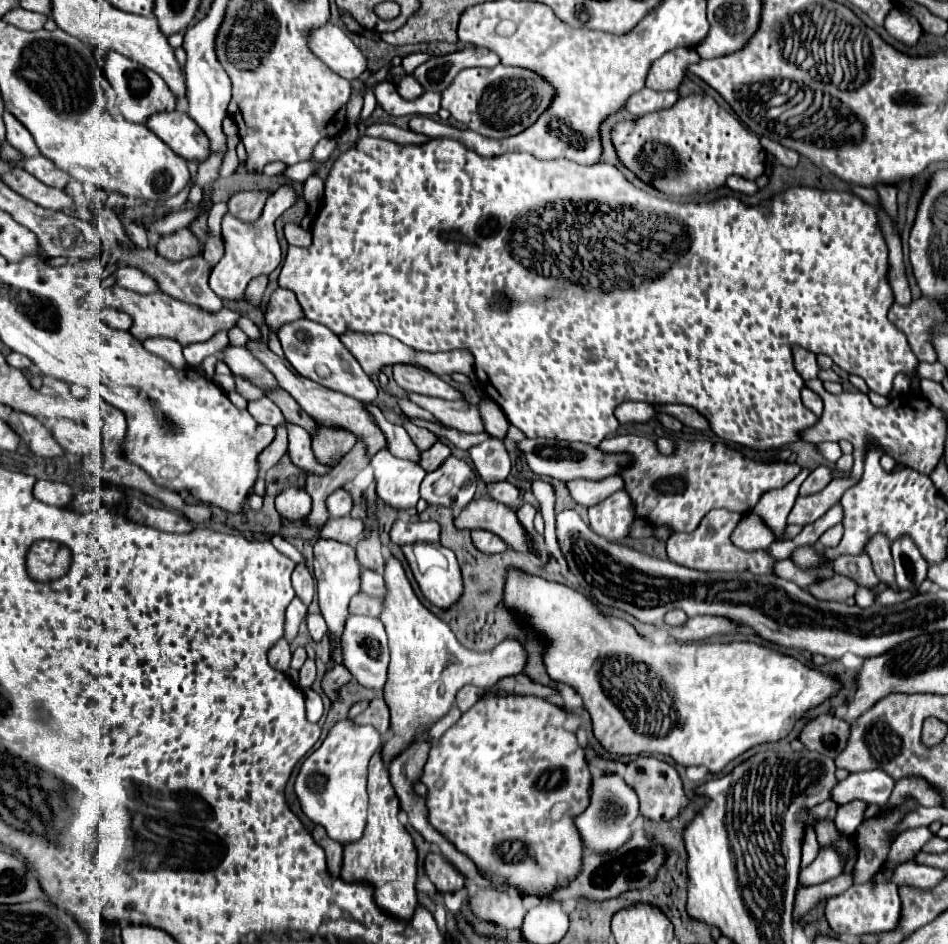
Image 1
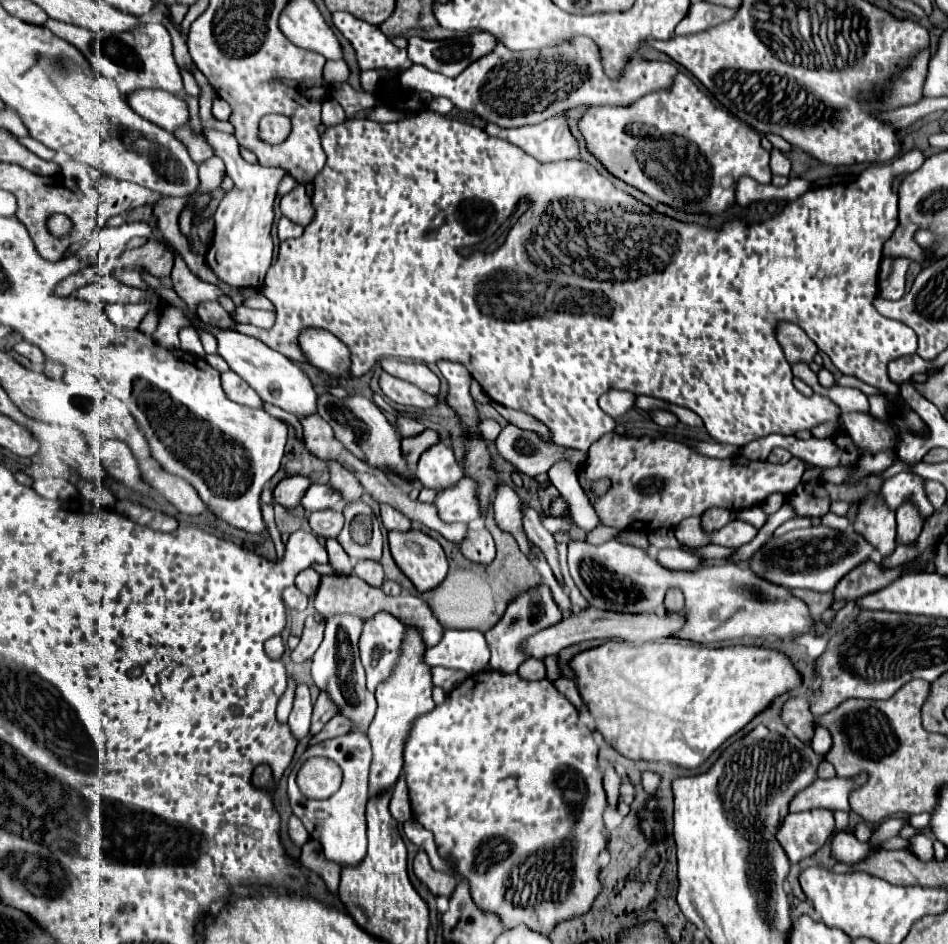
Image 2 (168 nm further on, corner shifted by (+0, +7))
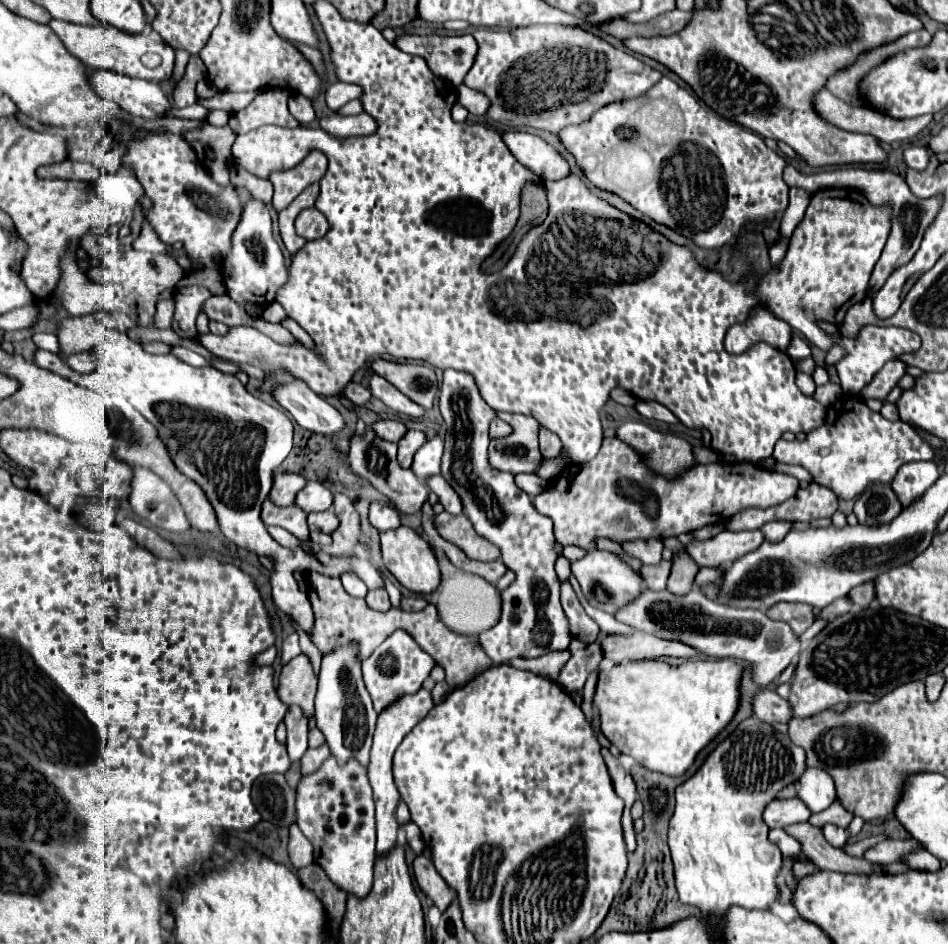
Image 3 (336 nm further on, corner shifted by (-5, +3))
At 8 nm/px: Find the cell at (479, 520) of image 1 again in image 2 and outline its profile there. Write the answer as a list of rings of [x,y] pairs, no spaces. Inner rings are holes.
[[[461,479],[455,485],[441,489],[435,505],[445,523],[471,523],[483,519],[475,497],[475,483],[471,479]]]

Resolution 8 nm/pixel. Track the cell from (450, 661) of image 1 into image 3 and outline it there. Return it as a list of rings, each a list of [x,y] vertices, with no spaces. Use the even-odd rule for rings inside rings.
[[[422,687],[418,693],[402,695],[400,699],[396,699],[396,703],[392,707],[386,707],[378,715],[378,723],[376,723],[376,731],[374,731],[374,745],[372,745],[372,751],[370,751],[370,765],[368,765],[368,779],[370,779],[372,791],[374,791],[374,803],[376,803],[376,835],[378,835],[376,851],[378,851],[378,855],[388,853],[398,841],[396,807],[400,803],[400,793],[396,791],[396,783],[392,779],[392,757],[394,757],[394,751],[400,745],[400,741],[404,739],[404,735],[420,719],[424,719],[432,707],[434,707],[432,695],[430,695],[430,691],[426,687]]]

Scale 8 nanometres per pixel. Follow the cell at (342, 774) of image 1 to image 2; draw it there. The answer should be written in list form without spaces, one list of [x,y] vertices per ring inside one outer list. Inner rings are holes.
[[[347,733],[337,739],[329,739],[327,743],[319,743],[315,747],[309,747],[301,763],[309,757],[327,757],[333,759],[341,771],[343,771],[343,783],[341,791],[337,791],[327,801],[311,801],[303,797],[295,783],[295,775],[289,777],[289,805],[293,809],[293,815],[297,815],[305,829],[309,831],[311,839],[319,841],[323,847],[323,853],[329,861],[341,865],[341,867],[357,867],[365,855],[367,855],[367,835],[365,835],[365,805],[367,805],[367,777],[369,777],[369,765],[371,765],[371,745],[365,733]]]

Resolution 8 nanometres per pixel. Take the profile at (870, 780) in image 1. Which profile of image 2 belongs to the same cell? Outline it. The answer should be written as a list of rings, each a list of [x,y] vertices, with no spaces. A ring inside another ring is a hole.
[[[857,775],[855,779],[839,779],[833,777],[829,781],[823,779],[815,779],[809,787],[805,787],[803,791],[799,791],[793,801],[789,803],[789,813],[799,813],[799,811],[809,811],[809,809],[817,809],[817,807],[825,807],[825,809],[841,809],[841,811],[849,812],[849,793],[851,789],[863,785],[867,781],[867,775]]]

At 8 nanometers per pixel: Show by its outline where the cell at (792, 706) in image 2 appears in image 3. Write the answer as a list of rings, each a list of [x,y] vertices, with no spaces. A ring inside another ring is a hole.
[[[760,691],[754,699],[754,715],[766,723],[790,723],[792,707],[774,691]]]

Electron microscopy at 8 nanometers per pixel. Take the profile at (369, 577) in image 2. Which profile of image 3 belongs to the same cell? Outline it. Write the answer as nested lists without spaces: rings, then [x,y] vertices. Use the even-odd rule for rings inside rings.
[[[378,587],[378,589],[370,589],[368,595],[366,595],[366,603],[372,607],[372,609],[378,609],[378,611],[388,611],[392,605],[390,605],[390,599],[388,599],[388,593],[384,587]]]

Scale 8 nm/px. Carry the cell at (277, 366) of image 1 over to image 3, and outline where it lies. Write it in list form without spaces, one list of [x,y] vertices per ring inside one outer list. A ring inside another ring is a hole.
[[[370,425],[366,427],[366,431],[362,435],[358,435],[358,433],[352,435],[348,461],[350,461],[352,471],[356,475],[364,477],[366,481],[370,481],[380,493],[384,493],[396,505],[396,509],[400,509],[404,513],[418,513],[422,509],[422,503],[428,497],[428,487],[420,479],[416,479],[416,475],[412,475],[412,469],[400,467],[400,463],[396,459],[396,443],[388,443],[388,441],[380,439],[376,435],[376,431],[372,431]]]

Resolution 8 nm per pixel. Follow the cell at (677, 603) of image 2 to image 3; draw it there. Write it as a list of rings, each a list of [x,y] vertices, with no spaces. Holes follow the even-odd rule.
[[[688,553],[678,555],[678,557],[674,555],[674,567],[668,577],[666,589],[672,591],[672,595],[686,595],[686,591],[690,591],[694,587],[694,577],[696,577],[698,569],[700,567],[690,559]]]

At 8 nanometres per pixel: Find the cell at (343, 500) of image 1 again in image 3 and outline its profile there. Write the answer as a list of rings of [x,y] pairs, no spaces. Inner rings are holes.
[[[310,481],[298,495],[296,495],[296,505],[304,509],[306,513],[312,511],[326,511],[332,507],[332,493],[326,489],[322,483]]]

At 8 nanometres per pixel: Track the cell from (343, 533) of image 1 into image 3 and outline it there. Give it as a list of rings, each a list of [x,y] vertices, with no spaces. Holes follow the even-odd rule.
[[[332,509],[322,511],[322,513],[310,513],[308,527],[310,527],[310,531],[332,535],[332,531],[336,531],[336,527],[338,527],[338,517]]]

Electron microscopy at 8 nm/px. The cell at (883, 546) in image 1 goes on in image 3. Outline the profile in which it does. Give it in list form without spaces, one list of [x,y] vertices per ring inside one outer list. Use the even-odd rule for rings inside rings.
[[[874,483],[870,485],[856,501],[854,505],[854,515],[862,525],[884,525],[890,523],[896,515],[900,515],[902,505],[896,499],[892,487]]]

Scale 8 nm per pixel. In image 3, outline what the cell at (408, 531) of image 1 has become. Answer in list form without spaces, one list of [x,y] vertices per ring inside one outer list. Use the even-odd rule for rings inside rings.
[[[372,503],[370,505],[370,523],[382,533],[388,529],[400,527],[400,517],[394,507],[382,505],[382,503]]]

